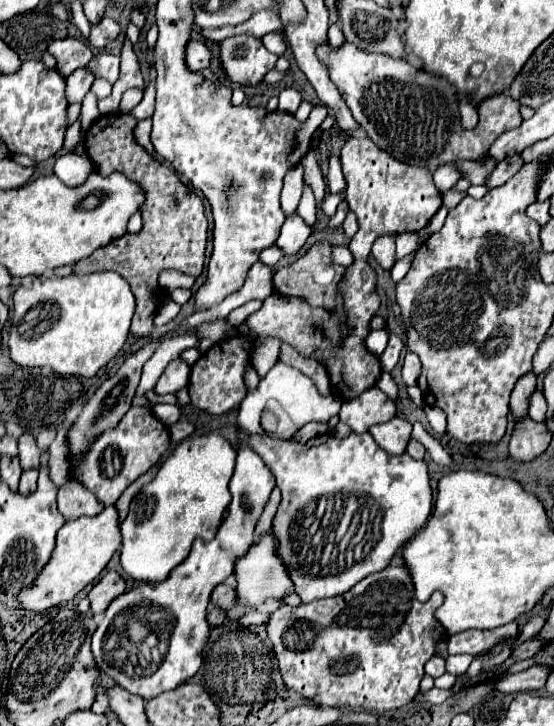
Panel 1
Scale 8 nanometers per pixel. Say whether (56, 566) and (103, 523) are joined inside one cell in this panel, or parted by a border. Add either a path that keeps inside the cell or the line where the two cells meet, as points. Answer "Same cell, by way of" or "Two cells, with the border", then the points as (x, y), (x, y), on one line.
Same cell, by way of (82, 546)

